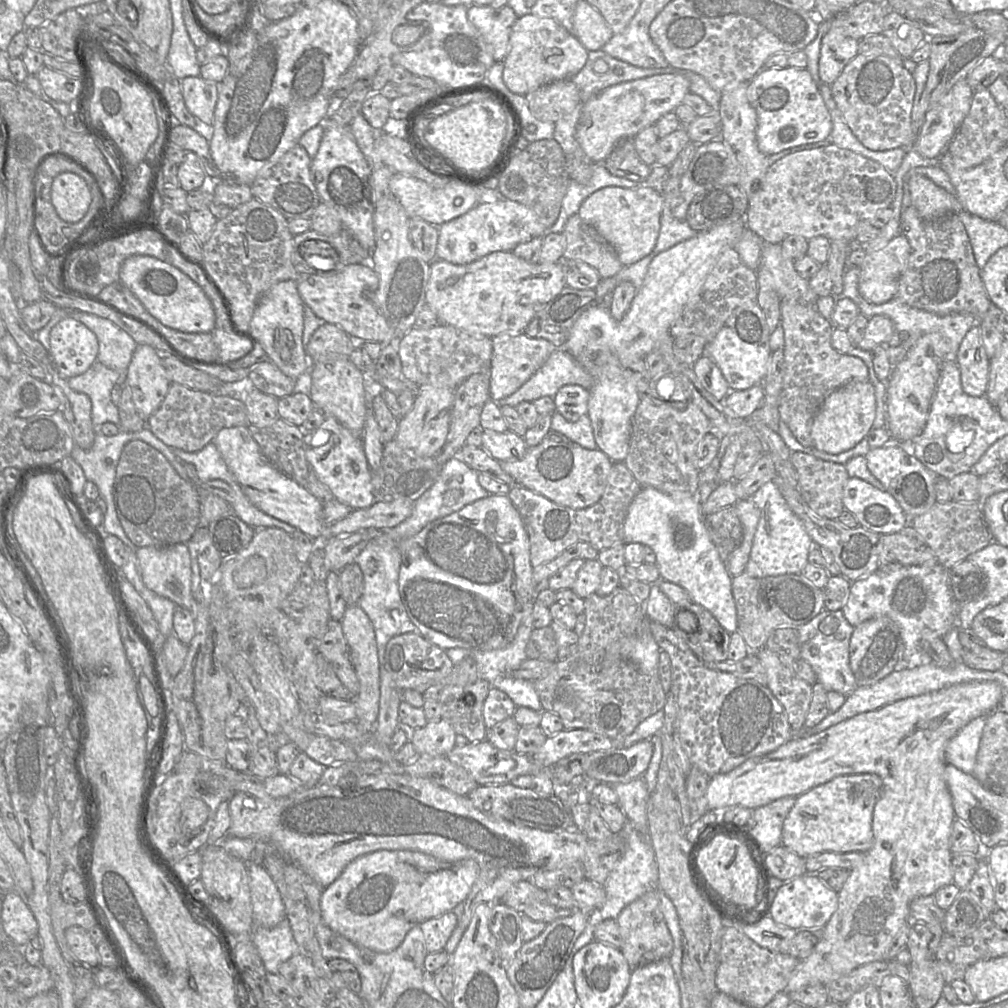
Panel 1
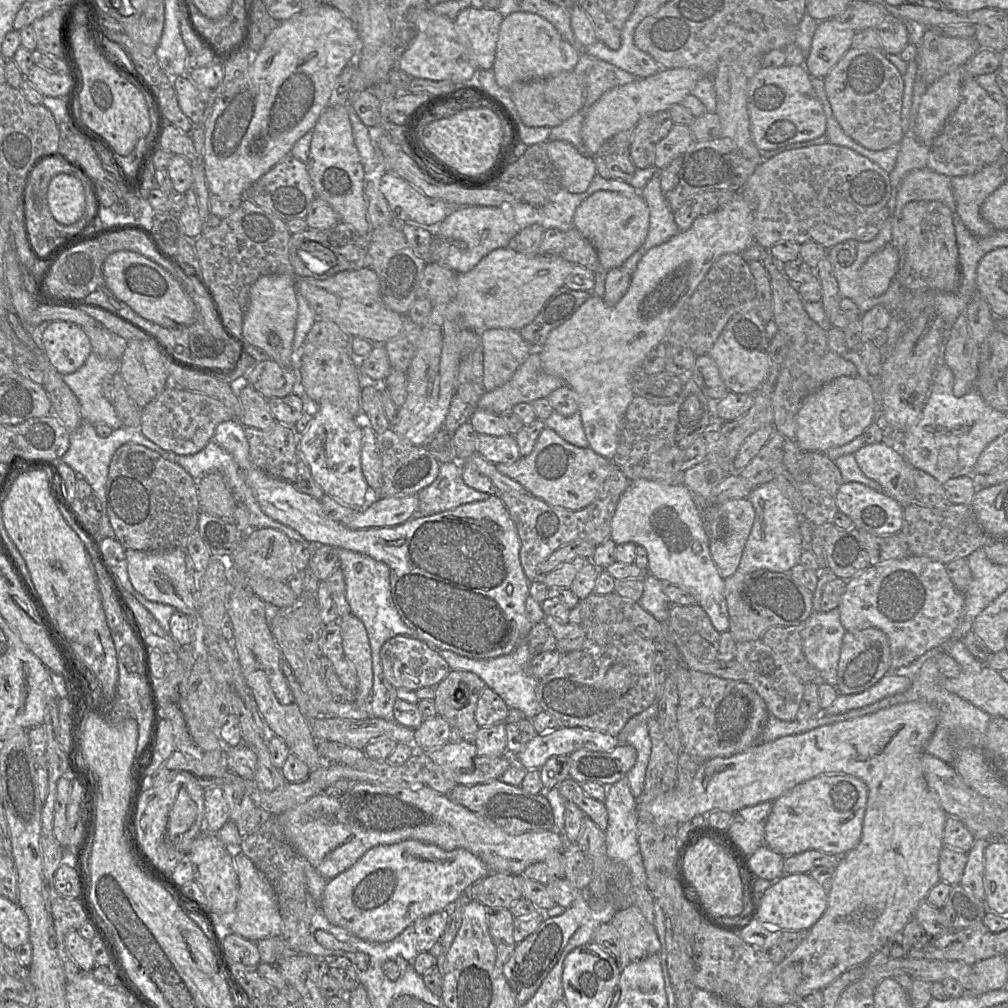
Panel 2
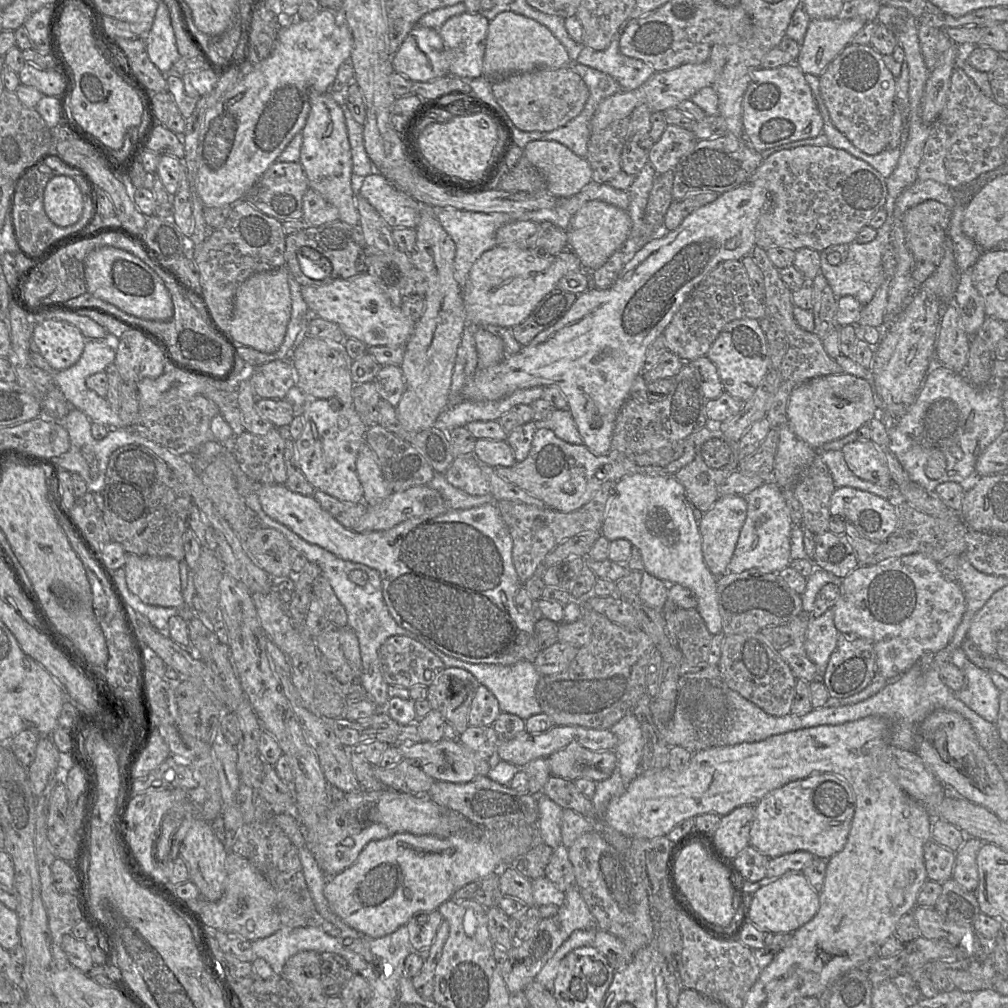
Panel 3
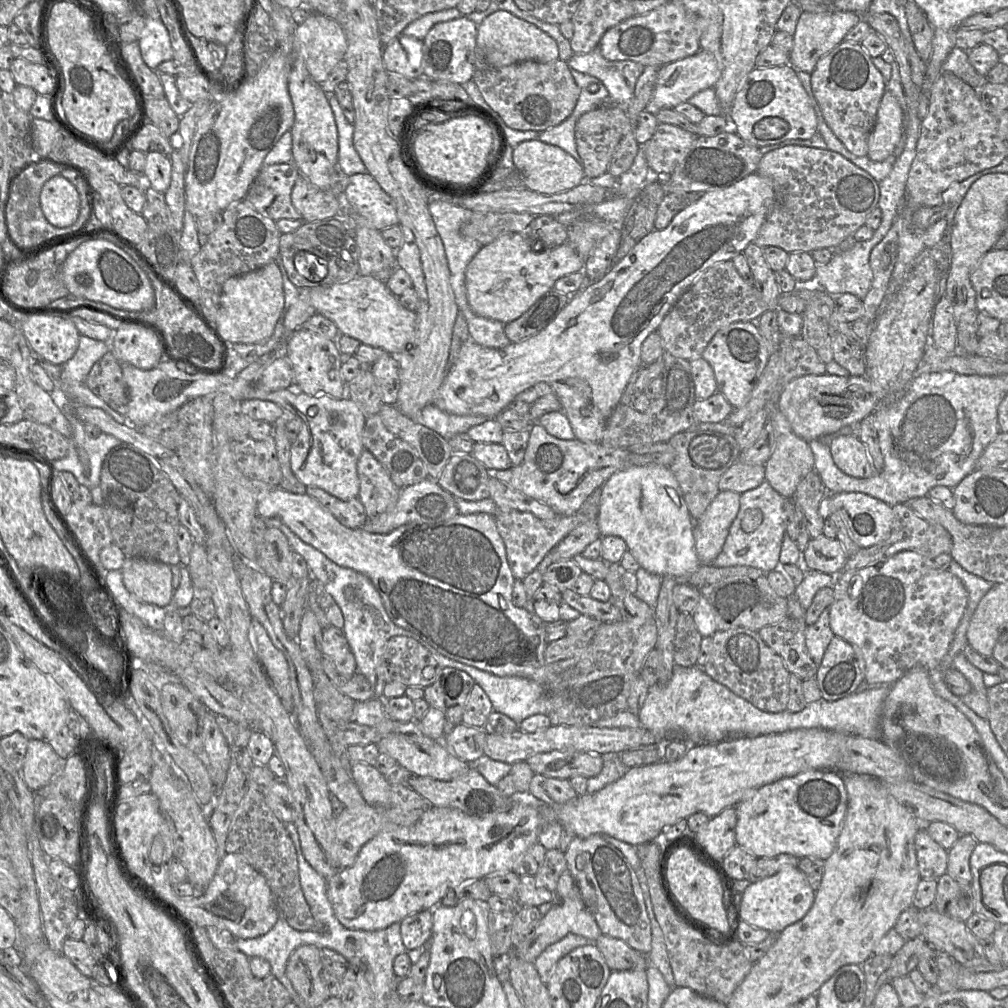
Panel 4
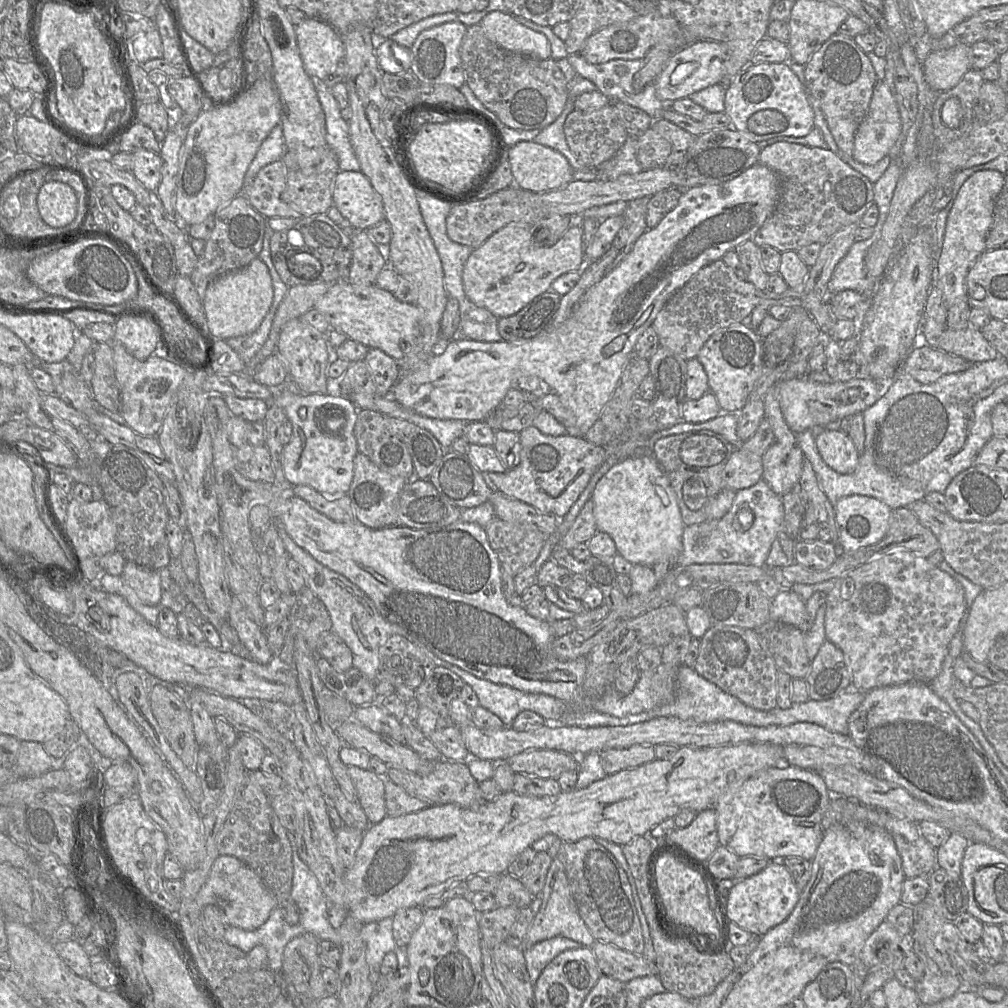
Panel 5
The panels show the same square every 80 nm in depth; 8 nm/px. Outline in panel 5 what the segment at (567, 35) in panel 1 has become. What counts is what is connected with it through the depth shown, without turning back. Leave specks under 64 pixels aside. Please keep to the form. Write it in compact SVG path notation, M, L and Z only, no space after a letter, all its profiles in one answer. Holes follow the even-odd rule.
M490 12L484 16L480 24L487 37L504 50L532 59L551 58L551 47L547 37L518 23L510 13Z

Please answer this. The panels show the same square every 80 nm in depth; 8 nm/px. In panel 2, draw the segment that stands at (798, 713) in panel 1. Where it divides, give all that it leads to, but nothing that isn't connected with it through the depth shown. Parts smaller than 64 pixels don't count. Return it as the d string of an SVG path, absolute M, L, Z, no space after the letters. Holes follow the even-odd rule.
M762 639L737 643L734 660L746 670L744 682L748 683L764 700L769 715L783 721L793 721L797 718L804 683L778 654L763 643Z

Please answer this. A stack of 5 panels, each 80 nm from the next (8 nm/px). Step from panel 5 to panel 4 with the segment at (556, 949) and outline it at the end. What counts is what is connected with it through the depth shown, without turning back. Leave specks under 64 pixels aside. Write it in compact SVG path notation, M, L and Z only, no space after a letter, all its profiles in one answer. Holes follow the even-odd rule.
M568 934L560 941L547 947L533 962L536 972L539 975L540 981L545 984L549 982L549 978L552 976L554 967L556 967L558 961L567 955L572 950L588 945L590 942L588 939L575 935Z

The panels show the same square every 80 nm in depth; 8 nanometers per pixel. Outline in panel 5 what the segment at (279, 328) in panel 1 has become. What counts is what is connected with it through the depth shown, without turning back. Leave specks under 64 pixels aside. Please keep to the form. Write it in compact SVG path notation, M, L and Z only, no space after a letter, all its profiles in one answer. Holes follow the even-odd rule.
M259 258L236 271L215 279L203 299L207 331L215 338L244 336L258 329L273 301L273 284L268 266Z

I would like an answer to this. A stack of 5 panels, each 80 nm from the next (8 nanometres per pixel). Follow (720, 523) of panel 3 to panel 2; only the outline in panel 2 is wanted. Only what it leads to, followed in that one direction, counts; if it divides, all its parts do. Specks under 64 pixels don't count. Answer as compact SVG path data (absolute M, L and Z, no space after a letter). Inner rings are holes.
M747 498L728 500L719 509L726 520L727 532L722 538L711 540L709 548L720 576L726 579L737 572L755 520L755 509Z

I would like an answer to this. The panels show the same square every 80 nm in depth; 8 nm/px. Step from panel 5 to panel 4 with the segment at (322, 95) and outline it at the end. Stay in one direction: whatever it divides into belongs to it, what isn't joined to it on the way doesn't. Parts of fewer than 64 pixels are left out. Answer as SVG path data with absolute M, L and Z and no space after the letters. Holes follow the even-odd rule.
M334 92L326 93L332 108L338 130L338 166L346 177L367 173L365 164L356 151L353 143L354 126L346 119Z

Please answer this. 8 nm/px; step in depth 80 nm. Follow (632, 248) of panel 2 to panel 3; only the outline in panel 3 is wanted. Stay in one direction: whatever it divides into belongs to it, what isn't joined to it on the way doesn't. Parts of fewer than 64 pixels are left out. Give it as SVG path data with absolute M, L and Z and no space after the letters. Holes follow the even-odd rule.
M601 200L586 202L572 217L568 231L568 247L580 259L582 268L594 271L620 249L628 239L632 220L627 210Z

